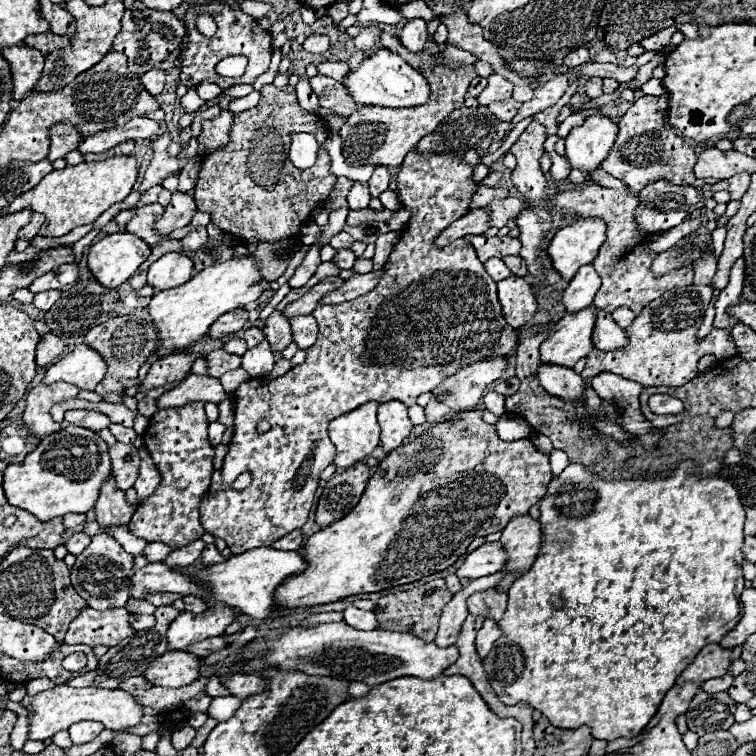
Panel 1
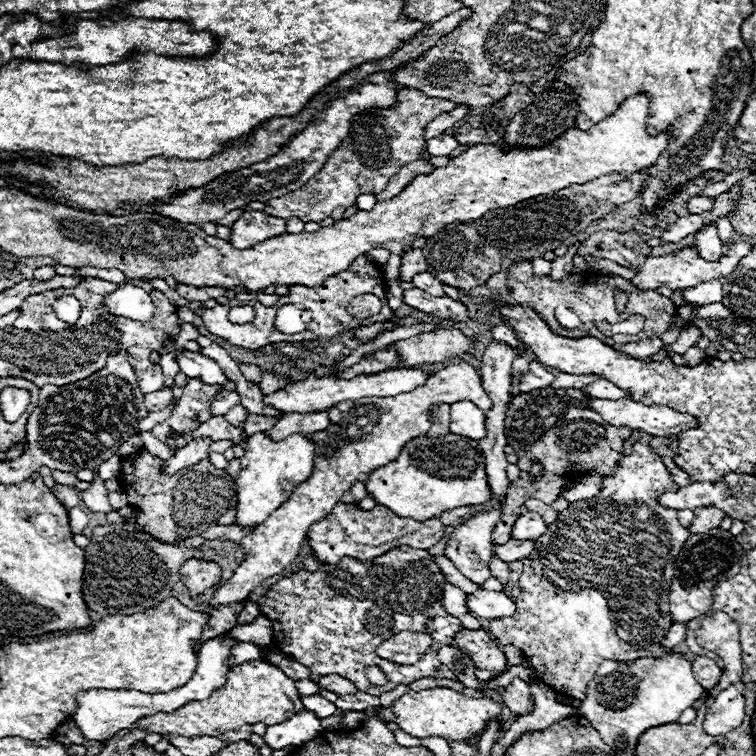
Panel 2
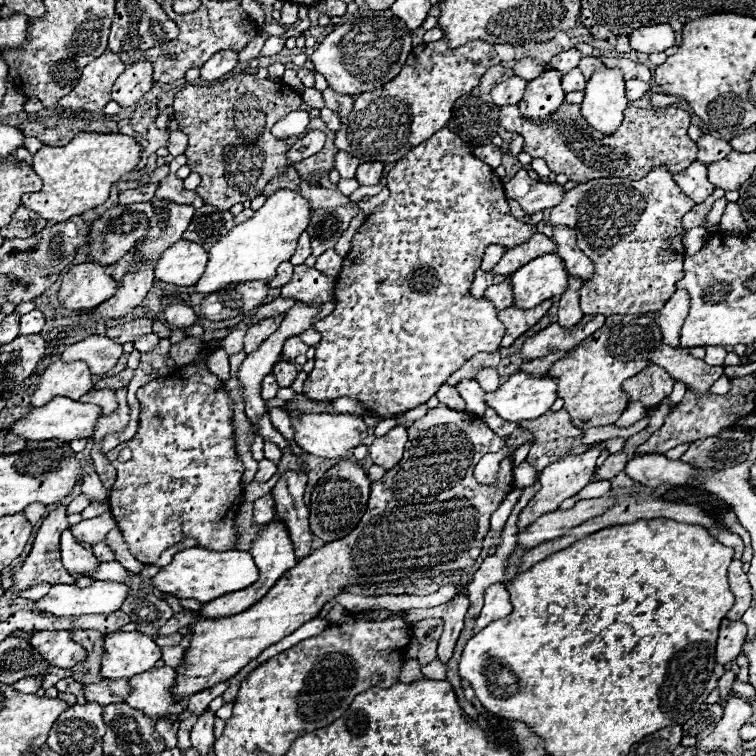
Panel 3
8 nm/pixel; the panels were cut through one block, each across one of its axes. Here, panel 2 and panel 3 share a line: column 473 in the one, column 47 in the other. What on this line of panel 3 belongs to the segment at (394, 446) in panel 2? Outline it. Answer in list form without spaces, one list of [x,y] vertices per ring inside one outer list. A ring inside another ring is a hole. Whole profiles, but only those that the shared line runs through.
[[[54,362],[38,378],[36,390],[32,392],[32,406],[44,406],[54,396],[66,396],[70,400],[80,400],[80,396],[92,390],[92,374],[86,362]]]

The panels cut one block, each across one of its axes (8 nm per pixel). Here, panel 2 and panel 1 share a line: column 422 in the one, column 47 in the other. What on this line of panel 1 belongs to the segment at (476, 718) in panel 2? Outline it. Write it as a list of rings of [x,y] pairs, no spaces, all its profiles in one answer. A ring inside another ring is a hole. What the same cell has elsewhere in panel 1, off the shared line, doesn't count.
[[[56,684],[52,690],[40,692],[36,696],[26,696],[20,702],[28,712],[34,716],[28,716],[30,728],[28,728],[28,740],[46,740],[58,734],[60,730],[68,730],[76,722],[94,720],[102,722],[108,730],[124,732],[126,728],[134,726],[142,718],[142,706],[136,704],[136,700],[124,692],[124,690],[106,690],[106,688],[72,688],[68,684]]]

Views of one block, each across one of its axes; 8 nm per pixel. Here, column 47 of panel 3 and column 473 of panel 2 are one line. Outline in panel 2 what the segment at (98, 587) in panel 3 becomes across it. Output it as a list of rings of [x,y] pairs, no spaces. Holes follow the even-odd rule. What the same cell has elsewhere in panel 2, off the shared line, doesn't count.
[[[478,588],[472,596],[466,596],[466,604],[478,618],[494,620],[516,614],[516,602],[504,592]]]

